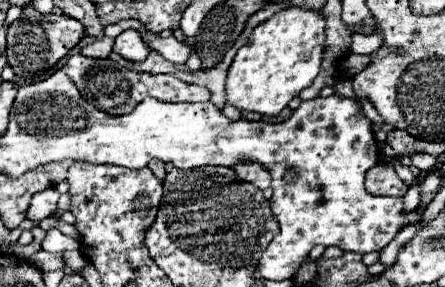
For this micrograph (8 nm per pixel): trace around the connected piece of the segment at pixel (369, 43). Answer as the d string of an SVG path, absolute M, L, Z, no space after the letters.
M379 32L369 33L369 35L361 35L361 33L353 33L351 37L351 53L360 55L369 55L373 53L373 49L377 49L383 44L383 36Z

